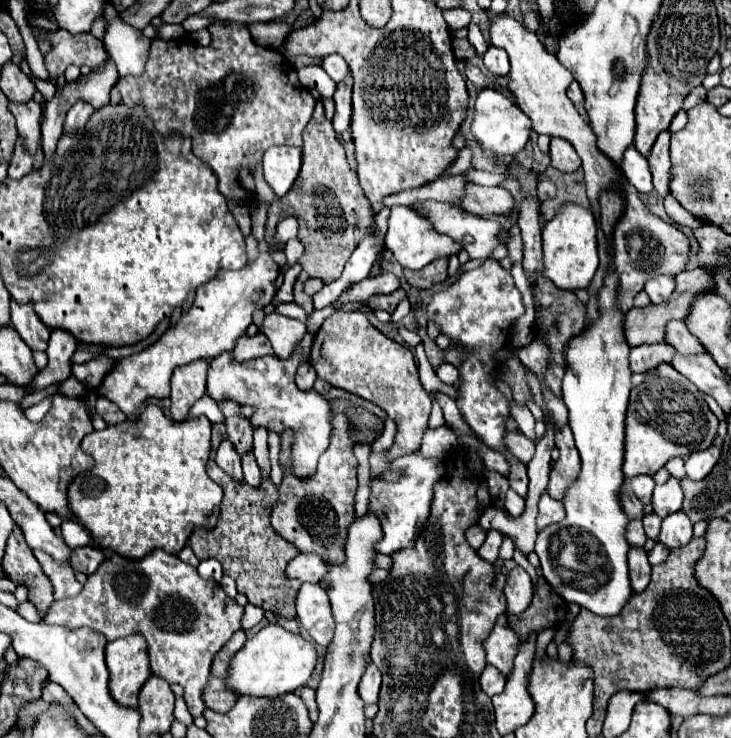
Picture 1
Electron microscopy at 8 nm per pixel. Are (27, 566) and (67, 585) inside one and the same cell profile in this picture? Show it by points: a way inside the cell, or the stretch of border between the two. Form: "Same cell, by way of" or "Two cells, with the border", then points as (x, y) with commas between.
Two cells, with the border (32, 549), (35, 558), (37, 558), (39, 564), (41, 564), (43, 572), (47, 575), (47, 578), (51, 581), (52, 587), (54, 588), (54, 601)

